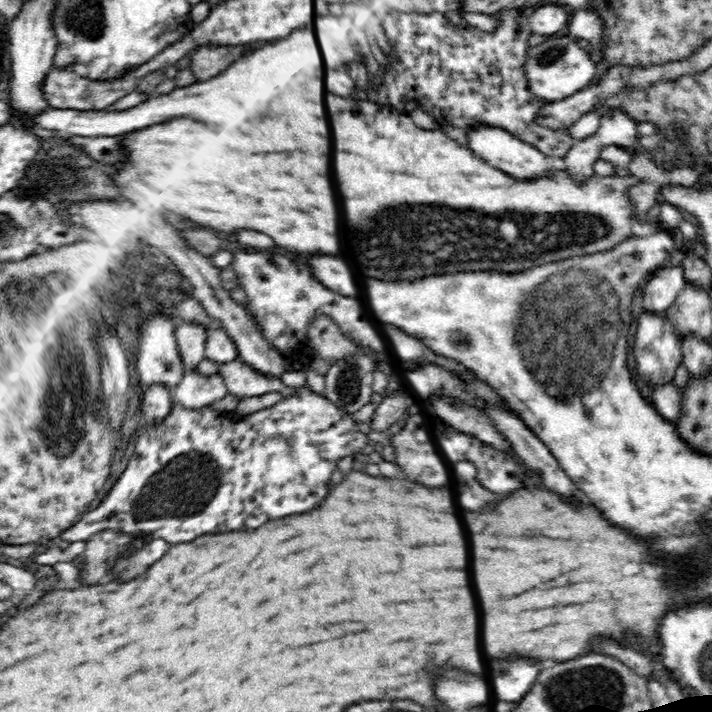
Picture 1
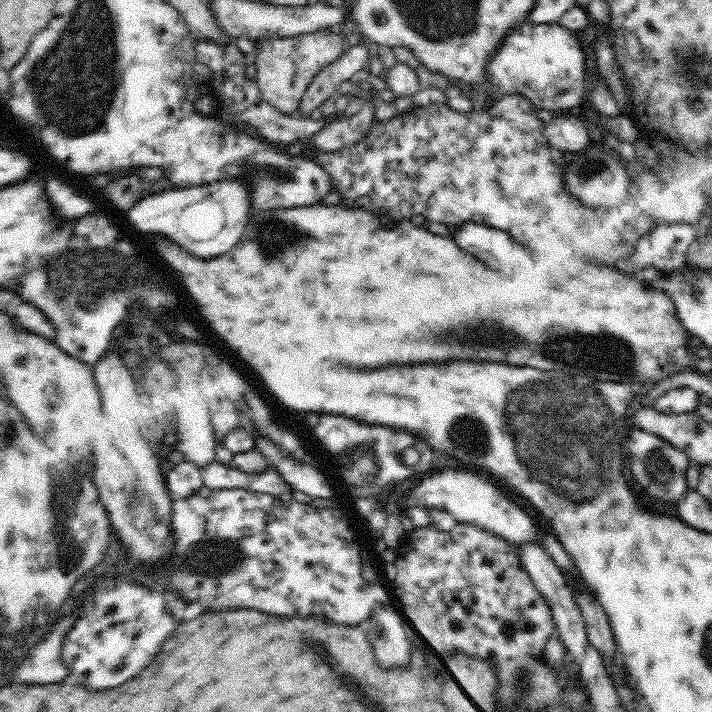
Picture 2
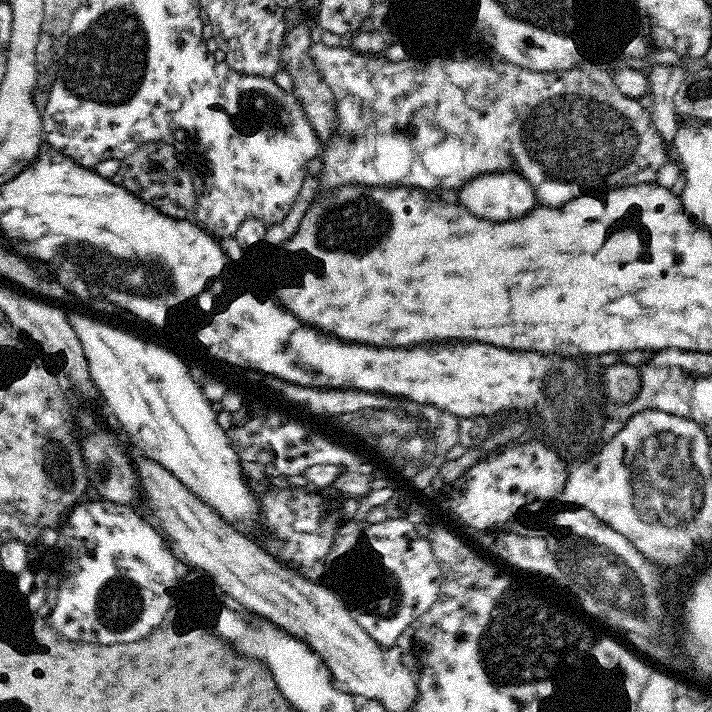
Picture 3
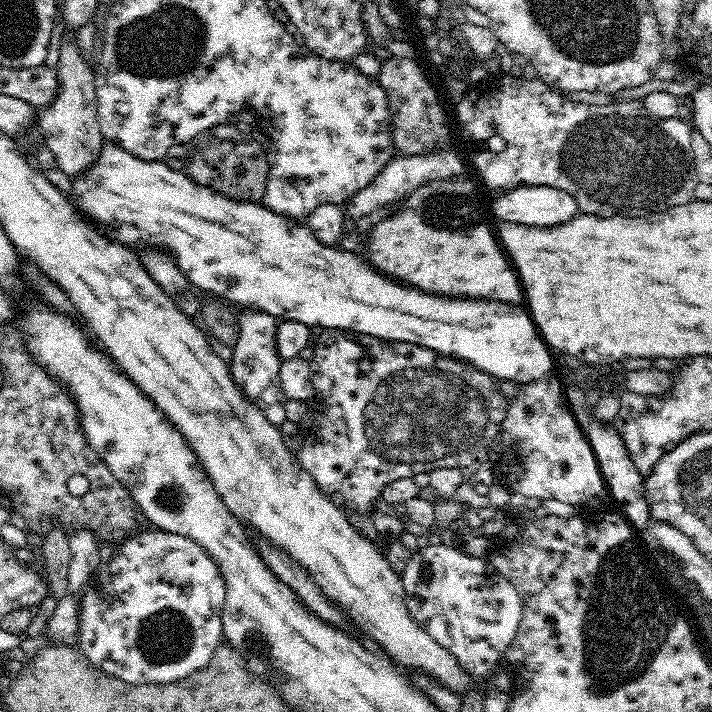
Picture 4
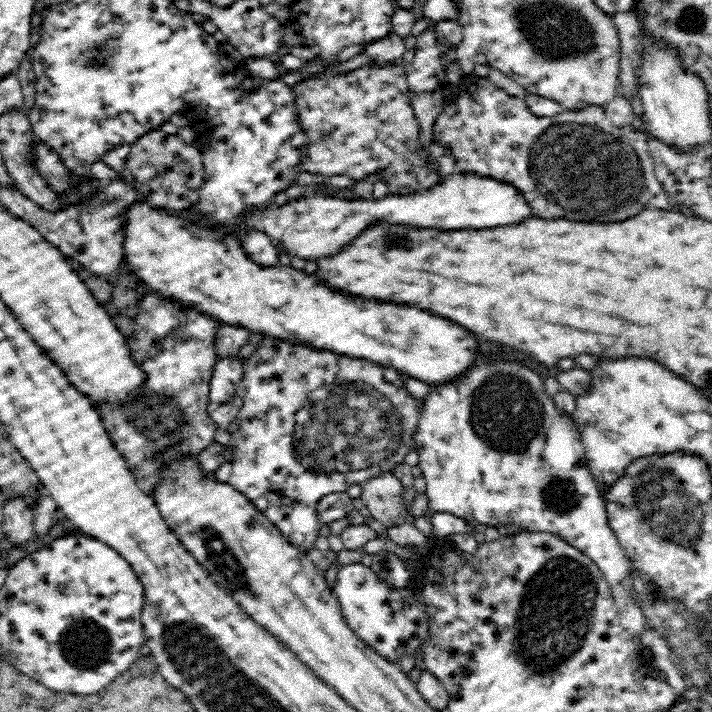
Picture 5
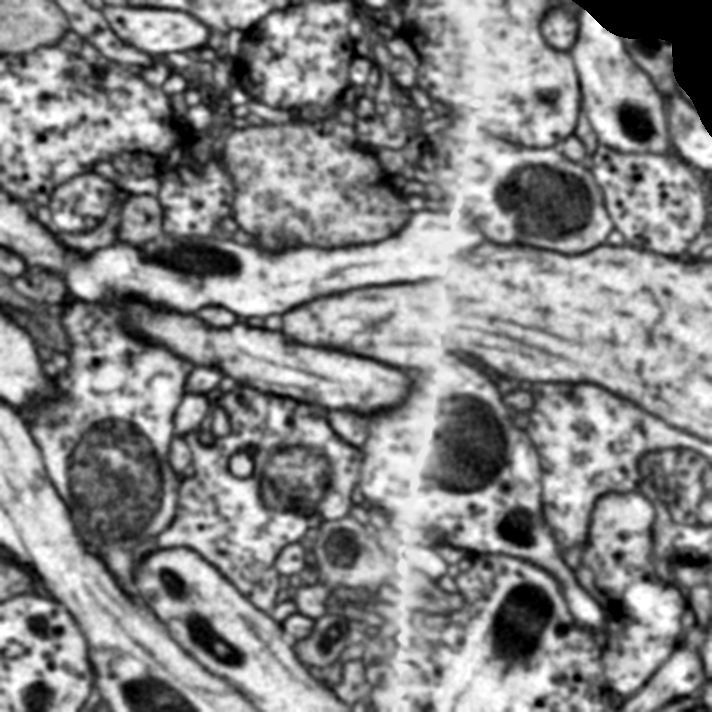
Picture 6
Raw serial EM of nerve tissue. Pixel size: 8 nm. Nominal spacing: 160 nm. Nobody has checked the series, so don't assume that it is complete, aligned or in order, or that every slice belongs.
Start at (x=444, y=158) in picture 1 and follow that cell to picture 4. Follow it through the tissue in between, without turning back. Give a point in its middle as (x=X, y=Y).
(x=698, y=281)

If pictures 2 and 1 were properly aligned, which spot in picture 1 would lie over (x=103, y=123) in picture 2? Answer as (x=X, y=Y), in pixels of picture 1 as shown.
(x=102, y=37)

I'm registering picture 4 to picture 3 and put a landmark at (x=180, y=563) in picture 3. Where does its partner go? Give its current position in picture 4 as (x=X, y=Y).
(x=242, y=582)

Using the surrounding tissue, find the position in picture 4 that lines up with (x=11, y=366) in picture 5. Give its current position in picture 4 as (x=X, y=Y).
(x=77, y=369)

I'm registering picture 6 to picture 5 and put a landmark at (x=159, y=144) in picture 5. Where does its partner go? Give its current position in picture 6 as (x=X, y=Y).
(x=111, y=191)

